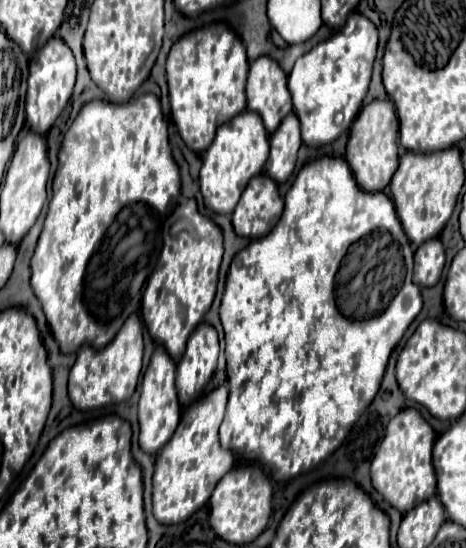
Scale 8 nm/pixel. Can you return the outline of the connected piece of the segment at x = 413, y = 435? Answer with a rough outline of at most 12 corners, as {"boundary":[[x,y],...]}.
{"boundary":[[415,408],[387,424],[373,488],[401,514],[435,496],[433,428]]}

